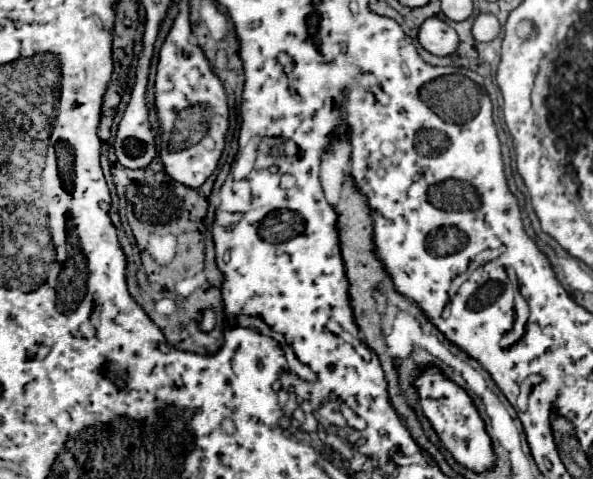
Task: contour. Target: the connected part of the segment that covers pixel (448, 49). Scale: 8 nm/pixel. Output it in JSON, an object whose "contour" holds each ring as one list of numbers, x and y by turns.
{"contour":[[429,18,421,24,419,42,427,52,435,56,451,56,457,50,459,36,445,20]]}

